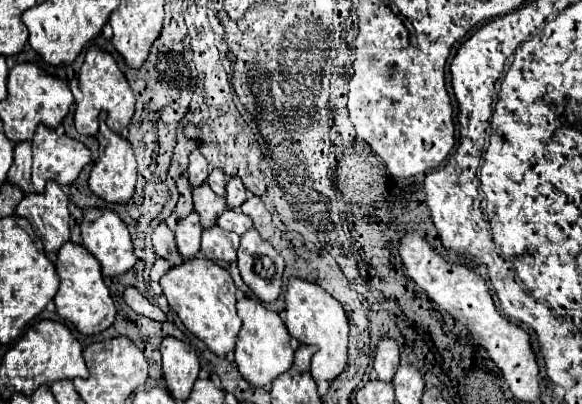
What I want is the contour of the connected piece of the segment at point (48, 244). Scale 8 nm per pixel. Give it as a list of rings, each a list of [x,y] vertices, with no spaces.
[[[48,181],[44,193],[28,193],[16,207],[16,215],[26,217],[36,227],[46,251],[58,251],[70,239],[68,195],[58,183]]]

